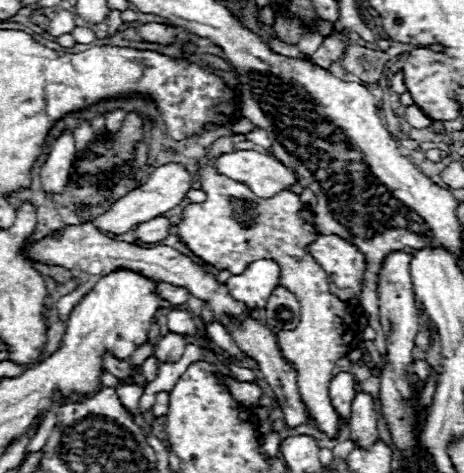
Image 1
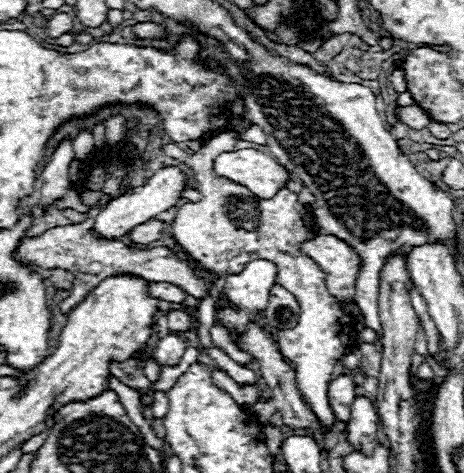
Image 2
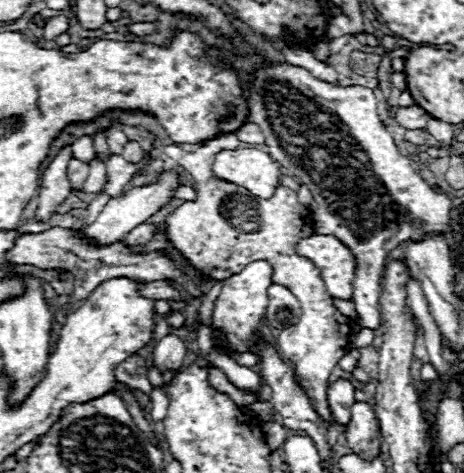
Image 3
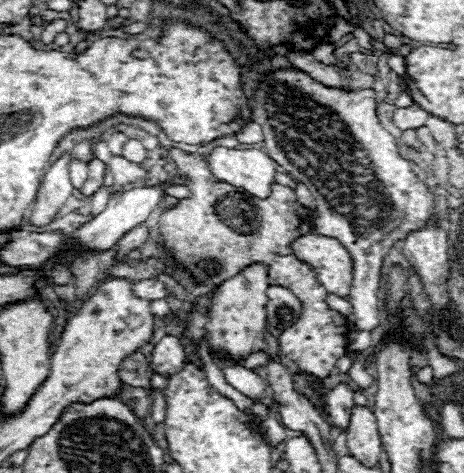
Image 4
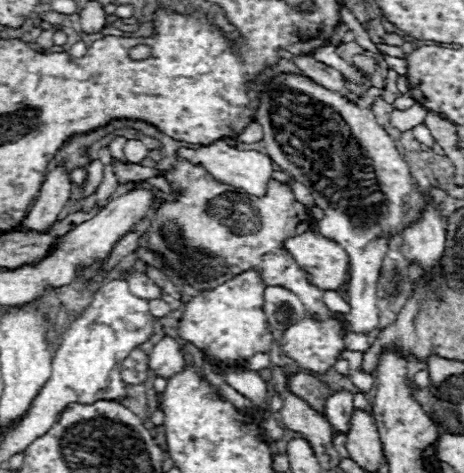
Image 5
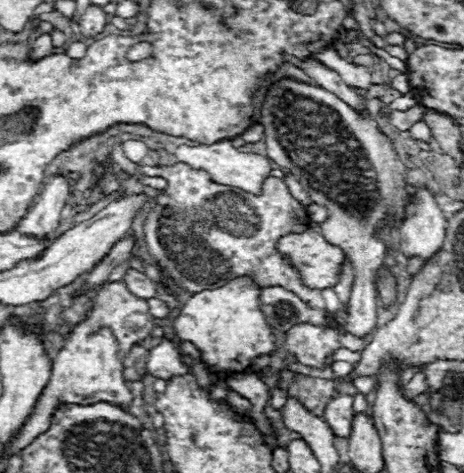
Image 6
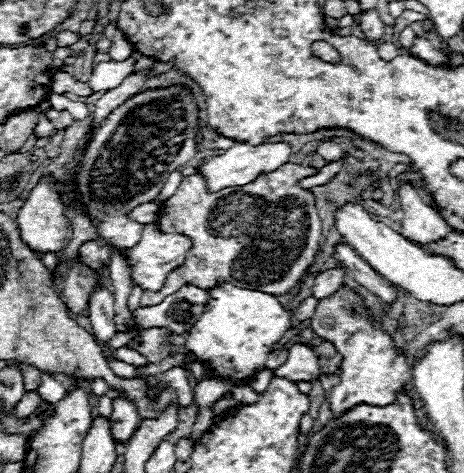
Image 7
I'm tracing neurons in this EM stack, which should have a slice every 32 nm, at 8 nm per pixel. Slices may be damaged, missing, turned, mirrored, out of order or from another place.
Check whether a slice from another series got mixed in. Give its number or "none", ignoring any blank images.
none

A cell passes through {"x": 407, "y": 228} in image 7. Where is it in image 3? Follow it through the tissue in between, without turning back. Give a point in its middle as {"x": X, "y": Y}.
{"x": 55, "y": 187}

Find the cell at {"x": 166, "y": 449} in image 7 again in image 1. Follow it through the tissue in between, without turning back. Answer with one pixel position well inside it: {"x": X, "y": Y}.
{"x": 300, "y": 454}

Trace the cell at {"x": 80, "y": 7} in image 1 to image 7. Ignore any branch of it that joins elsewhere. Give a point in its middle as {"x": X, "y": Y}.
{"x": 371, "y": 27}

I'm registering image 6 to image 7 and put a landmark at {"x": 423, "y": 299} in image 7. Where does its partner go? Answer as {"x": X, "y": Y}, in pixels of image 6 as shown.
{"x": 40, "y": 299}

